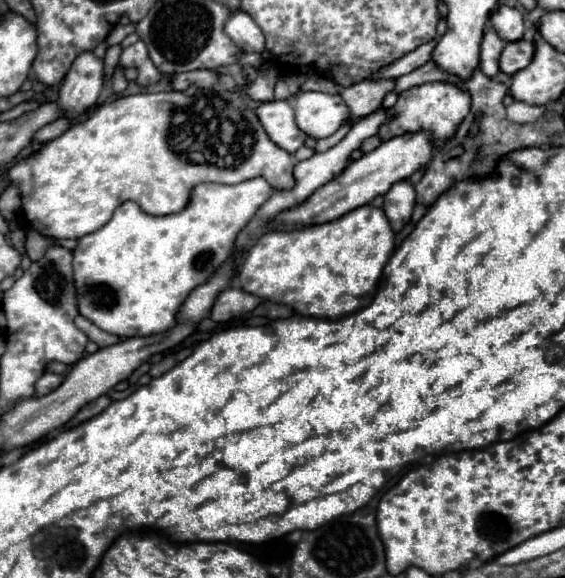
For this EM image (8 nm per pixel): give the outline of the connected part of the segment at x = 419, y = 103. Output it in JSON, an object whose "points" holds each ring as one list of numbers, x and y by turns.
{"points":[[429,82,429,84,421,84,421,86,413,86,407,92,399,94,399,100,393,108,389,108,389,112,395,116,393,122,383,124,379,130,379,138,381,140,389,140,393,136,401,136,407,132,419,132,419,130,427,130,433,134,433,140,449,140,453,138,457,126,461,124,461,120,469,114,471,108,471,96,469,92,461,90,455,84,447,84,447,82]]}

